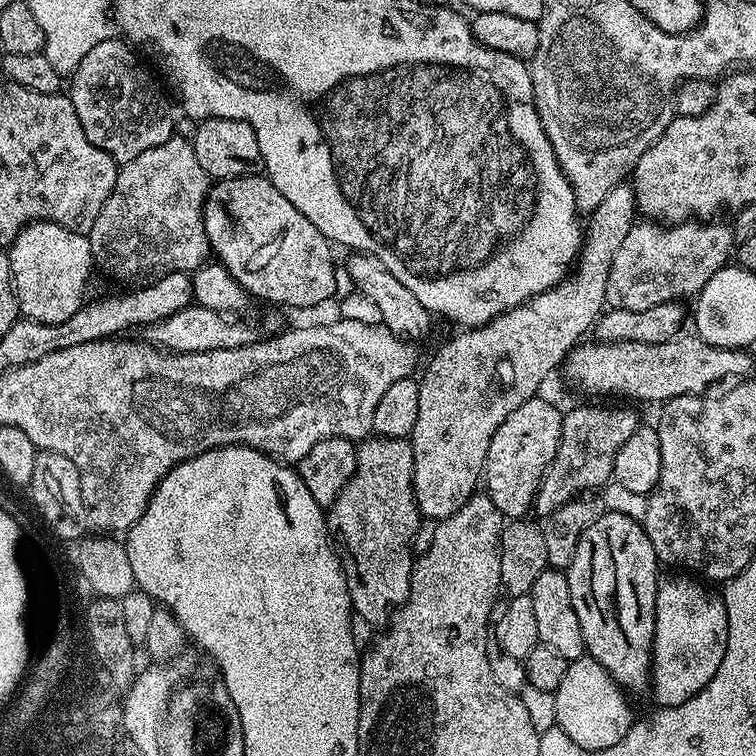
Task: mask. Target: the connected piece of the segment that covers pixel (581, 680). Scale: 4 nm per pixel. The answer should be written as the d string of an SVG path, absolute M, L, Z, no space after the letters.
M585 654L569 663L566 674L562 674L562 682L558 682L554 699L555 723L563 732L570 734L570 738L578 742L578 746L586 750L606 750L622 742L625 734L632 729L634 715L632 716L632 708L628 705L629 697L593 656Z

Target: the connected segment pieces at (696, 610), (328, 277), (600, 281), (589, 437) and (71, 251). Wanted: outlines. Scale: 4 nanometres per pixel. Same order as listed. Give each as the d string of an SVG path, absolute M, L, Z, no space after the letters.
M672 574L657 579L656 582L656 625L654 626L654 642L652 643L652 667L650 669L650 692L656 695L656 704L661 708L682 706L694 694L698 694L718 674L718 666L722 666L722 658L726 654L726 638L728 637L728 619L723 595L719 591L711 592L707 583L688 574Z
M267 175L215 181L204 200L204 229L211 251L220 255L217 256L219 263L241 284L249 297L269 300L272 303L269 305L284 309L316 308L336 296L337 265L332 264L333 245L318 230L318 226L314 226L314 222L310 222L298 206L294 206L294 202L288 201L286 194L282 194L282 190L278 190Z
M631 183L616 184L614 190L610 190L610 194L606 194L606 198L602 198L602 202L598 202L598 206L587 217L586 227L582 232L582 243L579 253L574 261L574 270L569 271L568 275L552 288L547 288L542 294L530 297L525 304L520 304L516 308L511 308L509 312L504 312L500 316L496 316L490 323L481 324L479 326L469 327L467 330L460 330L453 340L448 340L436 353L432 356L432 361L428 364L428 369L424 372L424 377L419 377L420 397L418 398L418 422L414 422L414 430L410 437L410 443L414 450L414 482L412 483L412 492L416 496L416 505L420 508L421 517L428 517L437 521L445 520L450 514L454 514L459 508L474 495L477 491L476 483L481 483L484 474L484 463L486 462L486 454L490 450L490 438L494 438L494 434L498 430L498 426L502 426L502 422L506 422L506 418L514 410L518 410L518 406L522 406L522 402L533 399L537 395L536 392L544 384L544 379L551 374L552 371L559 369L563 365L564 360L569 352L581 343L584 336L589 335L590 329L595 325L598 317L606 308L606 278L610 274L610 262L614 262L614 254L618 254L618 246L622 246L622 242L626 239L626 234L630 234L633 224L638 220L638 209L636 206L636 195L632 189Z
M572 408L565 411L560 421L560 445L536 491L535 515L550 517L566 502L591 493L588 492L591 488L603 489L612 480L614 458L618 458L622 442L626 442L641 424L642 420L628 408Z
M37 220L25 224L23 230L12 240L7 254L12 271L12 289L16 291L16 304L20 308L21 317L43 324L61 324L86 303L84 291L88 288L92 264L94 268L94 257L92 241L85 233L63 228L61 224L52 224L48 220Z

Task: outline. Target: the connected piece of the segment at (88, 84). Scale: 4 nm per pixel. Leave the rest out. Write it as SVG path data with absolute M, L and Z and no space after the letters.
M119 39L98 42L98 46L78 62L70 77L70 95L86 138L90 138L98 150L110 154L117 165L123 166L138 158L138 154L162 146L162 142L174 135L174 128L159 86L127 48L129 45Z

